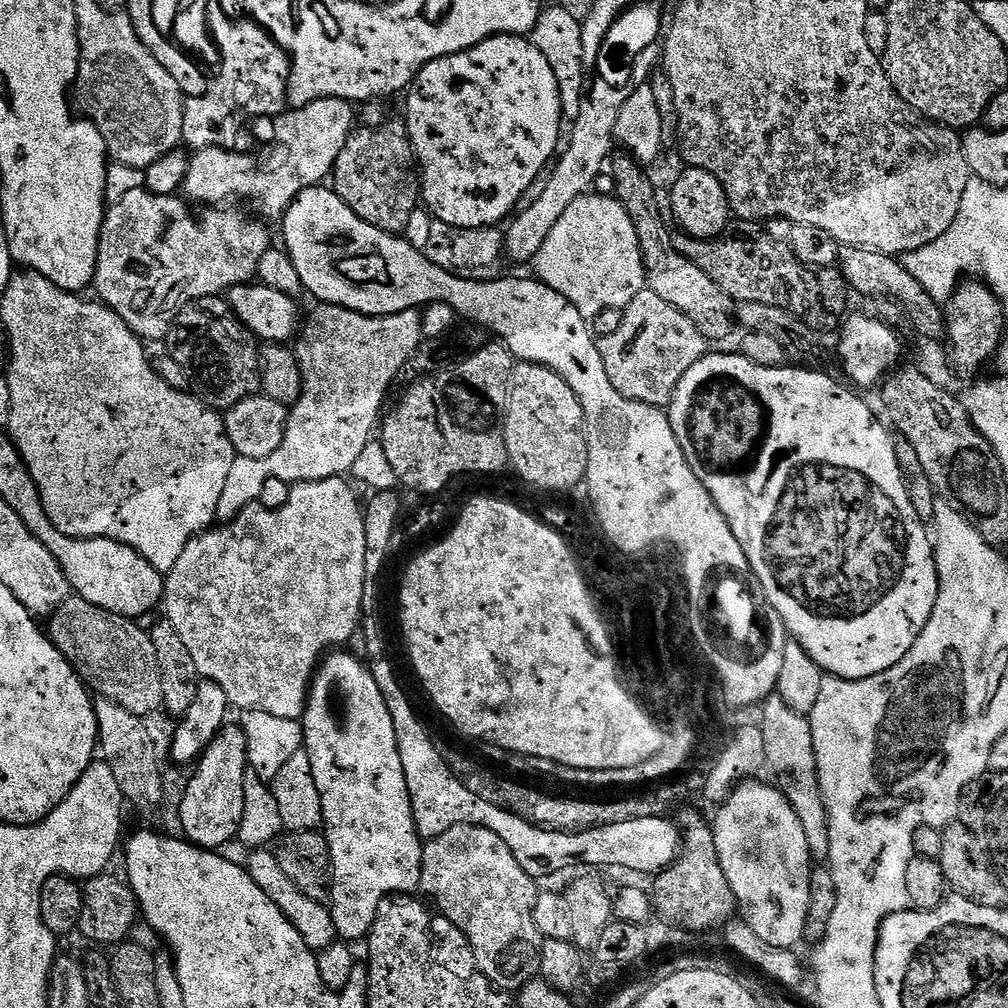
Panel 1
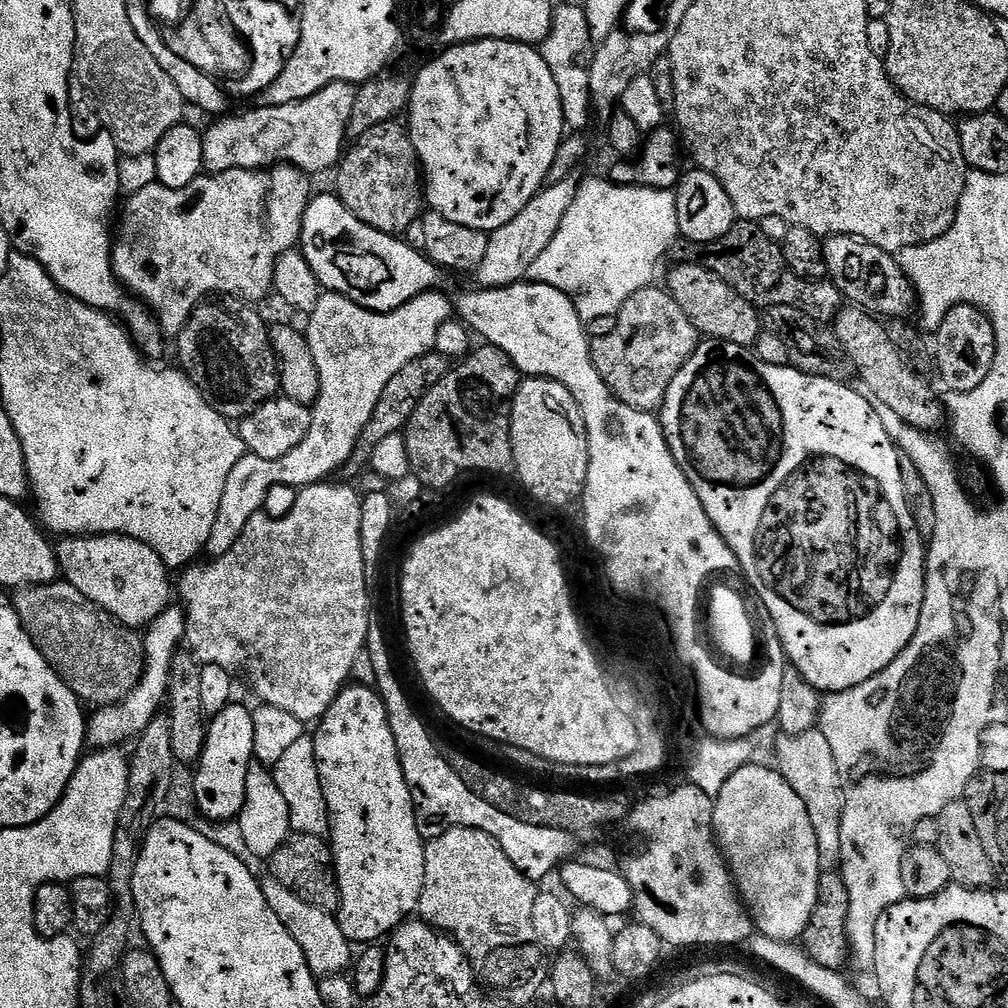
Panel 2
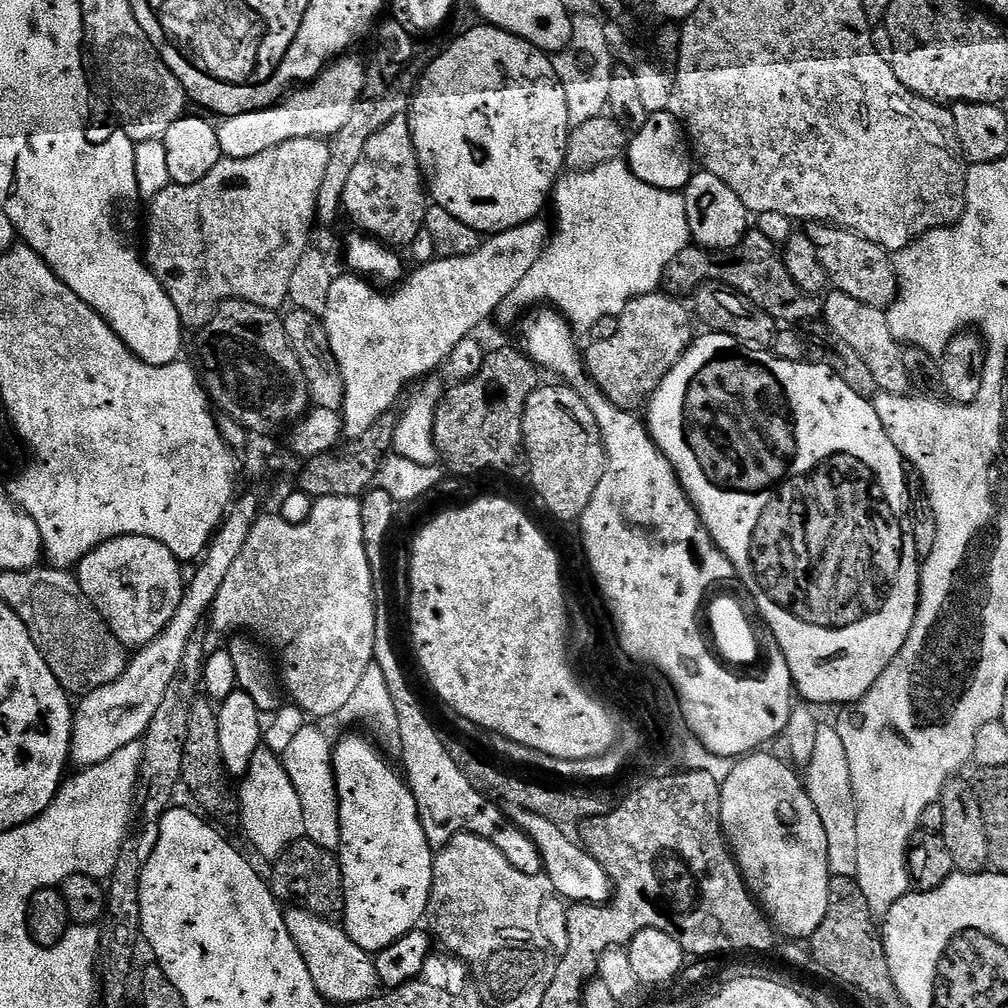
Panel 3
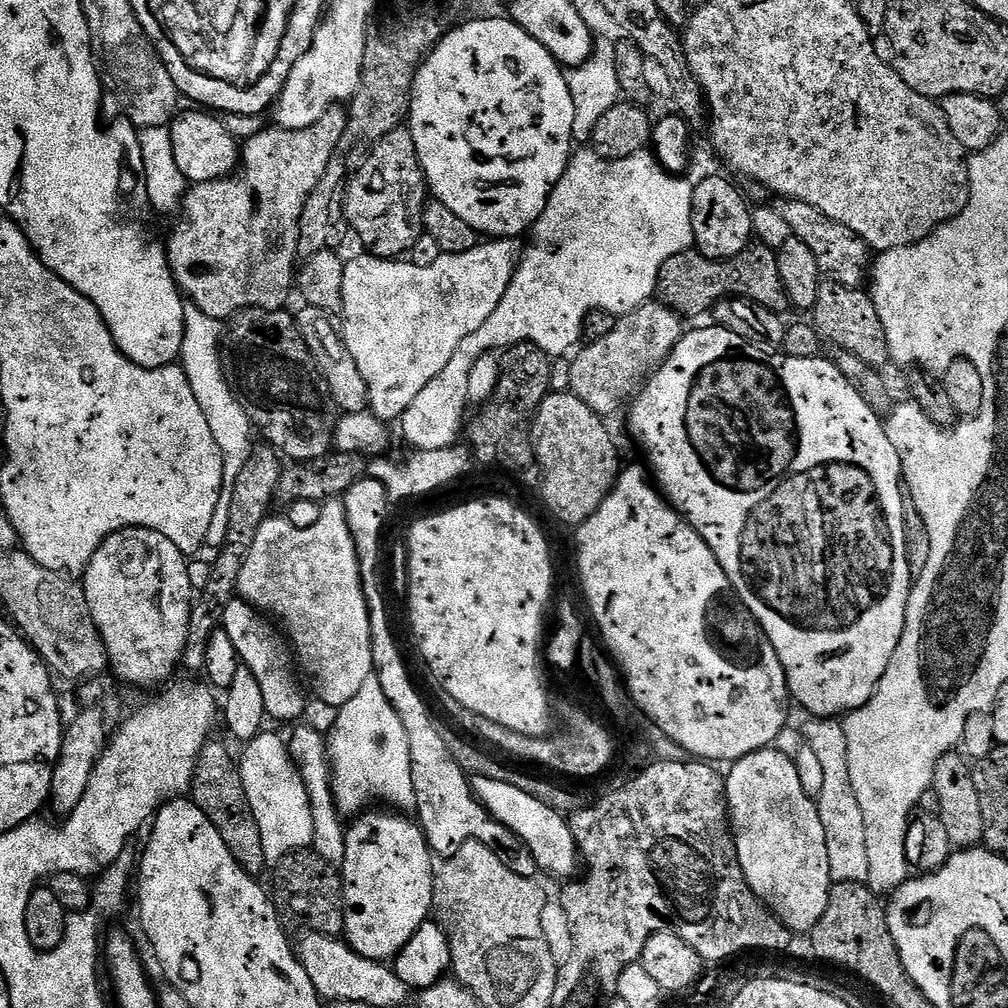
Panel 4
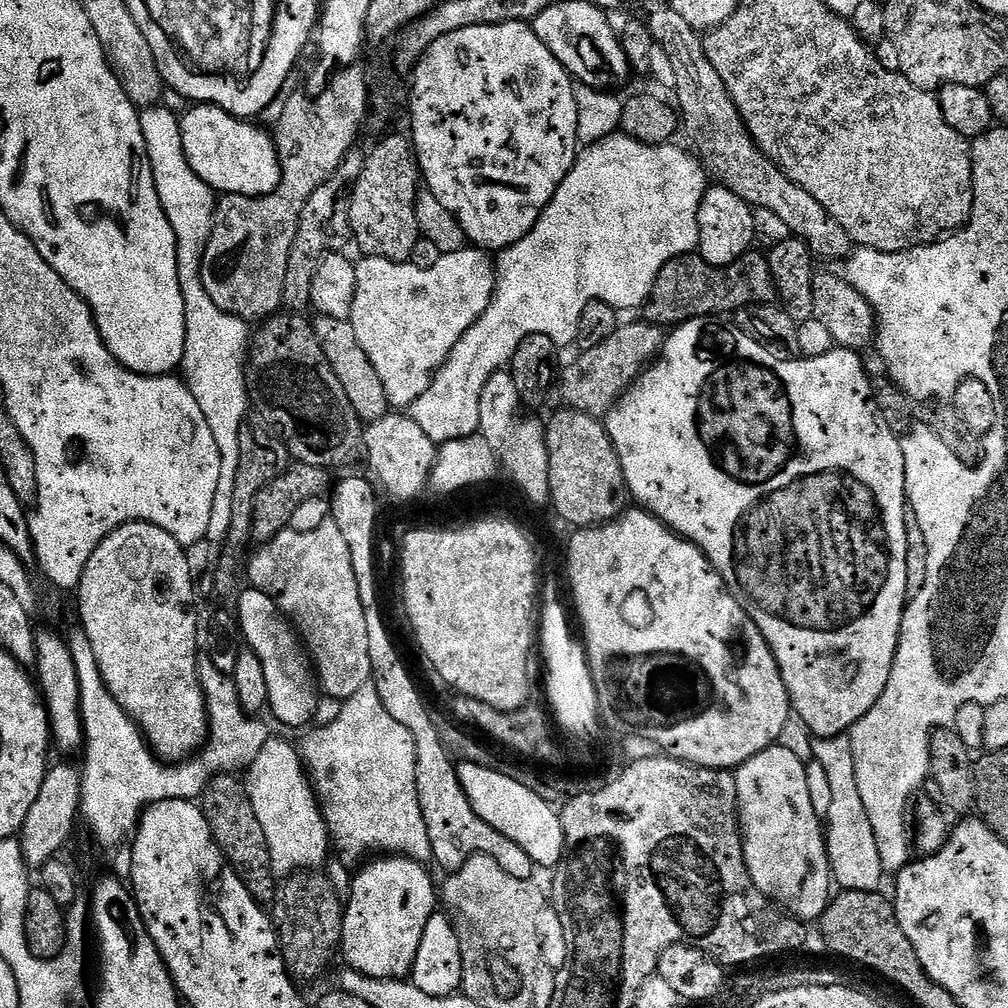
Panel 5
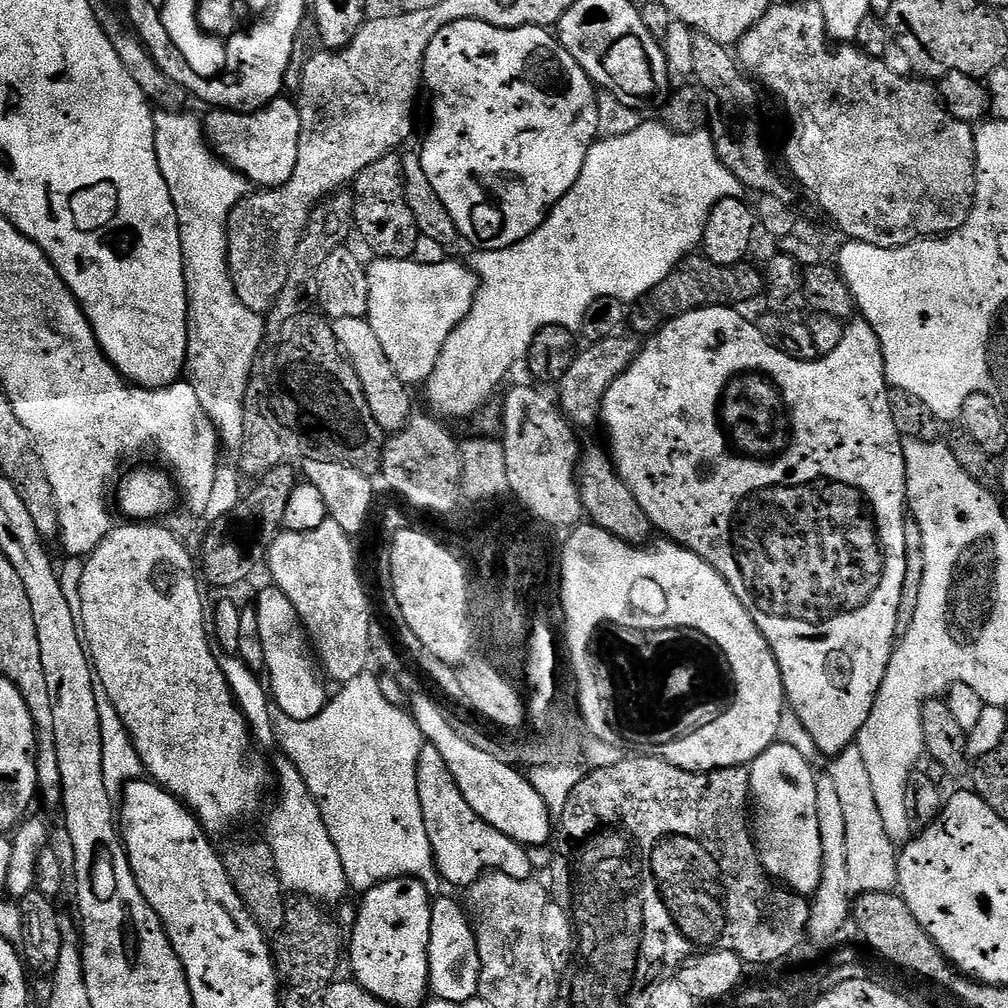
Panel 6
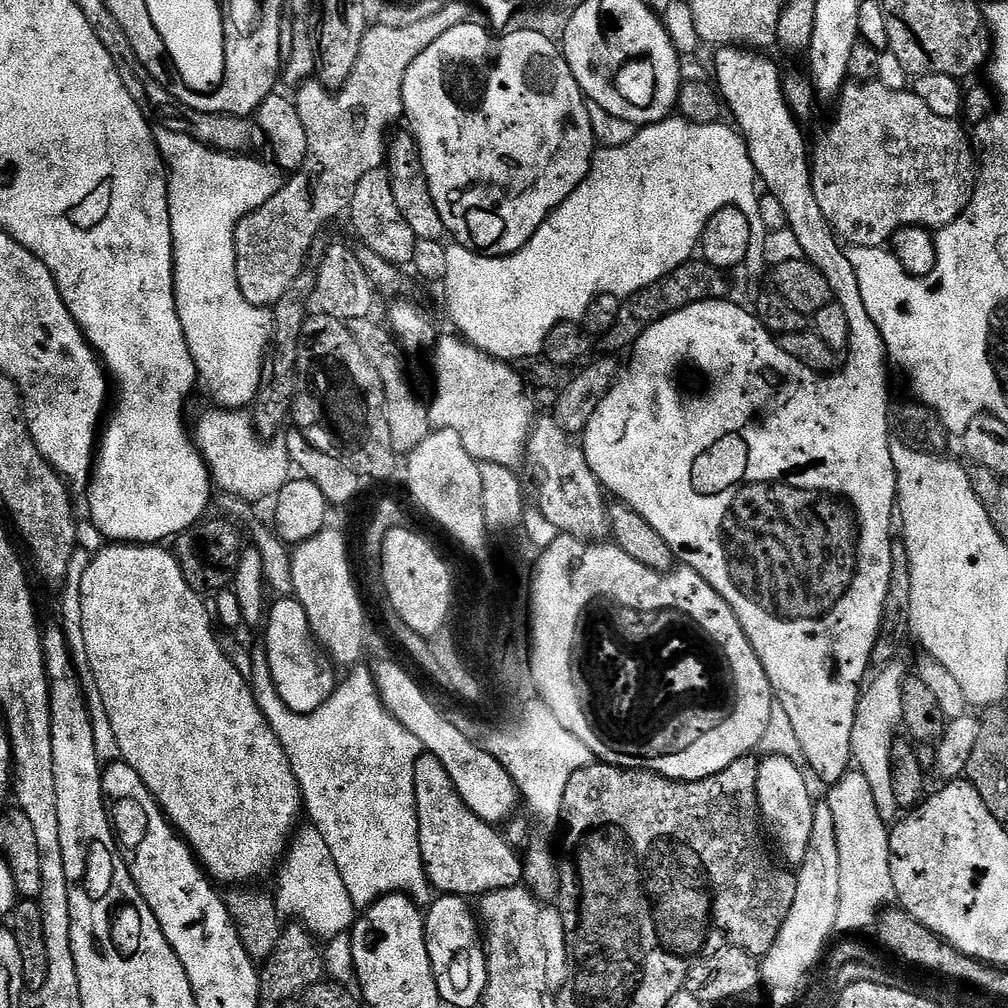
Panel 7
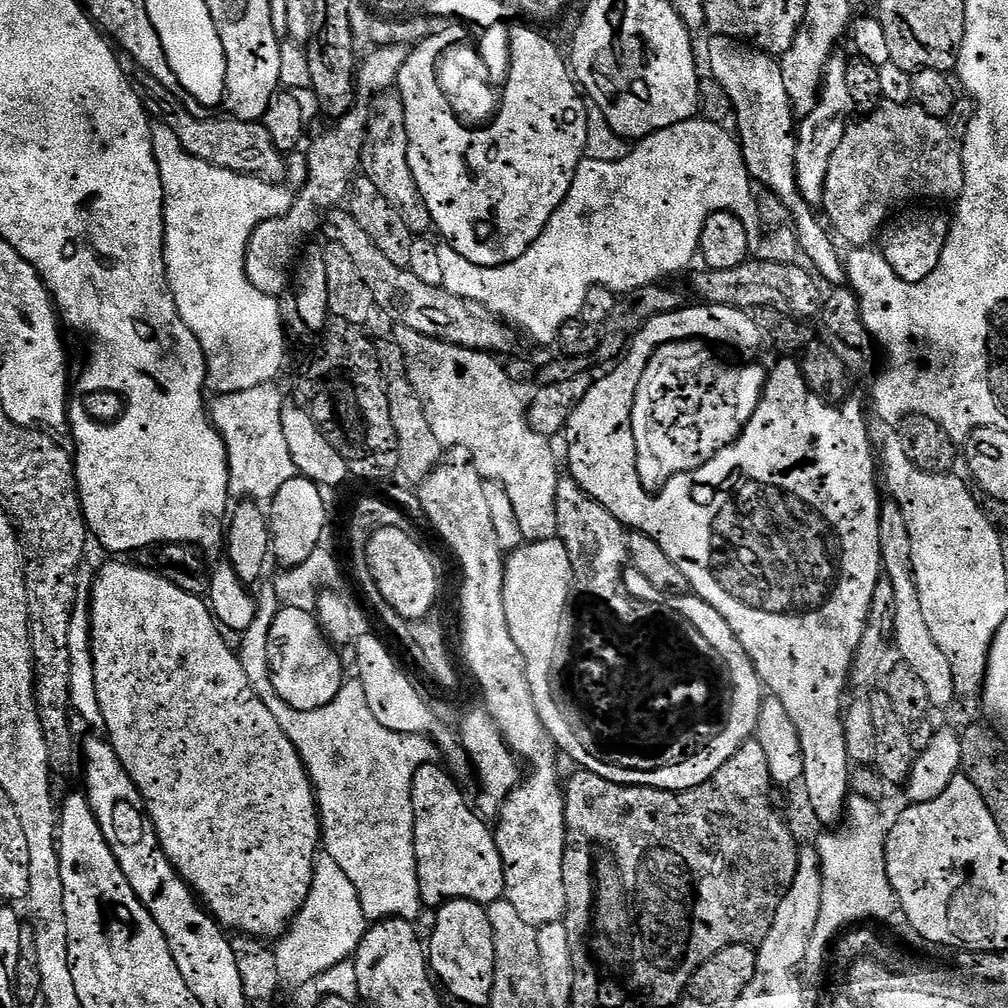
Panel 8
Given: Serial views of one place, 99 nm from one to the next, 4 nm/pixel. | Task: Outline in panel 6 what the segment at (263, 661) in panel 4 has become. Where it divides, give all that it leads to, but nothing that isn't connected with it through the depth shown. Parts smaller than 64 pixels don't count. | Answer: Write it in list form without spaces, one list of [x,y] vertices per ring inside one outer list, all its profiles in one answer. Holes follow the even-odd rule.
[[[267,587],[257,594],[254,607],[258,618],[258,633],[261,635],[262,647],[265,650],[265,669],[266,675],[268,674],[270,696],[275,707],[290,718],[309,720],[318,715],[326,703],[324,684],[320,681],[321,673],[314,659],[314,649],[290,598],[286,598],[286,594],[282,594],[278,587]]]

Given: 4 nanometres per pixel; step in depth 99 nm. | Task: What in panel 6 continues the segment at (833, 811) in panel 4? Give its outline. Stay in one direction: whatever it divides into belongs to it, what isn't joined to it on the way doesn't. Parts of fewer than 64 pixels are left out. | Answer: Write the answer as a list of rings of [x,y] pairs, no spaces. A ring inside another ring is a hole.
[[[859,747],[842,749],[827,765],[826,775],[834,778],[834,787],[842,802],[842,815],[846,818],[846,874],[853,893],[893,891],[897,887],[898,848],[882,826],[882,816],[878,814],[878,804],[874,802],[874,790],[870,786],[870,774],[866,774]]]

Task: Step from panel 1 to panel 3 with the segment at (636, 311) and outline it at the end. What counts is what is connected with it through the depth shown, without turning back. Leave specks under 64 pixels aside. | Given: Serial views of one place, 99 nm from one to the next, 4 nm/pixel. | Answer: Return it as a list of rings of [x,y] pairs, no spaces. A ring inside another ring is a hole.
[[[660,290],[634,298],[615,321],[616,329],[609,336],[594,341],[589,346],[588,352],[586,348],[583,353],[582,359],[584,367],[588,369],[588,376],[600,387],[601,394],[610,402],[614,402],[614,406],[618,406],[623,412],[643,409],[658,390],[659,384],[670,373],[671,368],[680,361],[689,344],[693,343],[693,317],[689,309],[687,312],[680,304],[683,303],[677,297]]]

